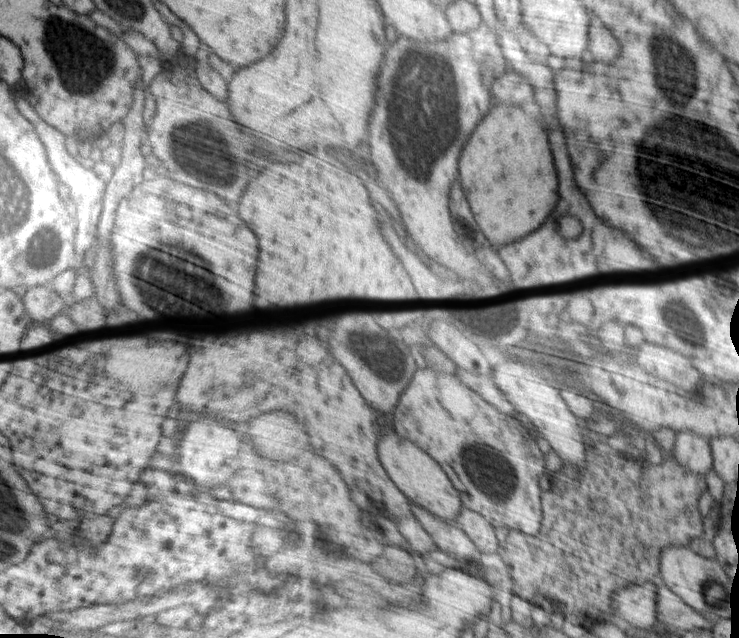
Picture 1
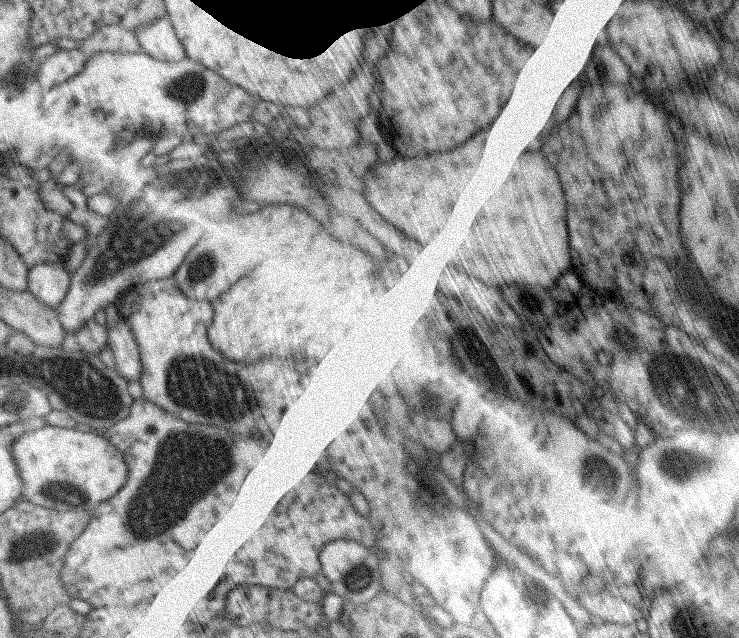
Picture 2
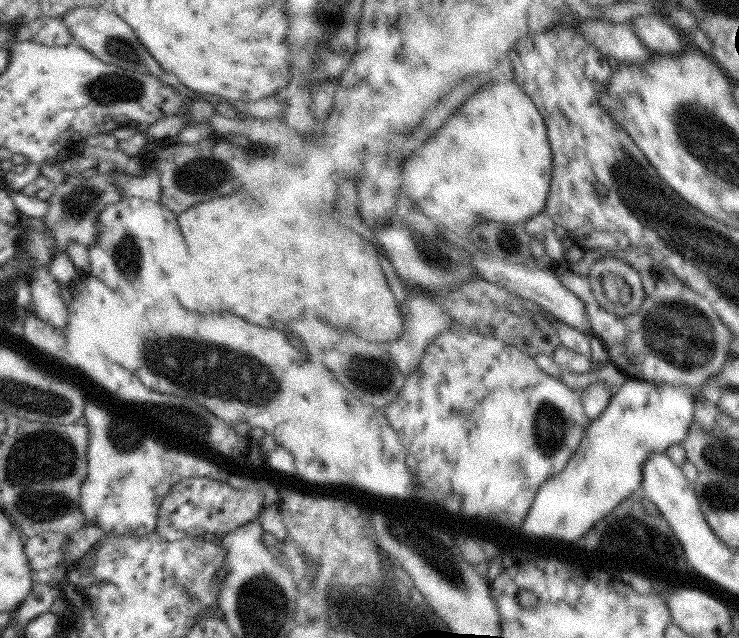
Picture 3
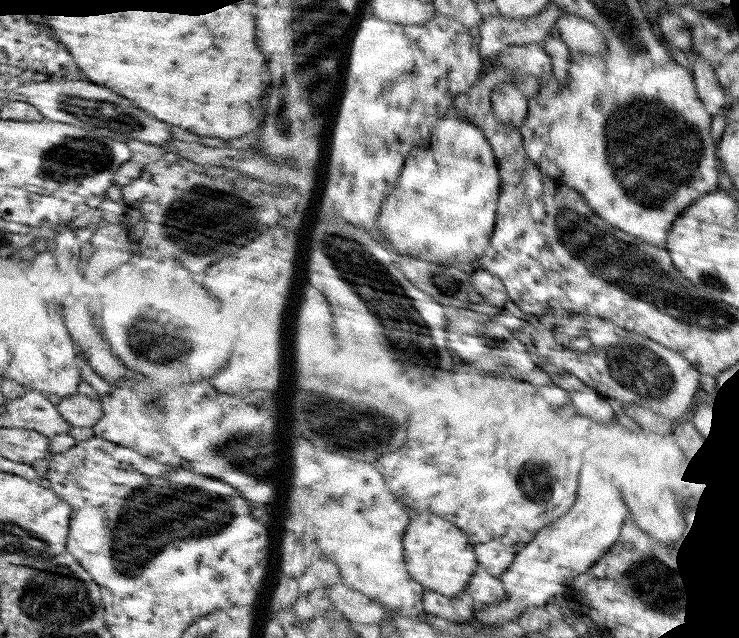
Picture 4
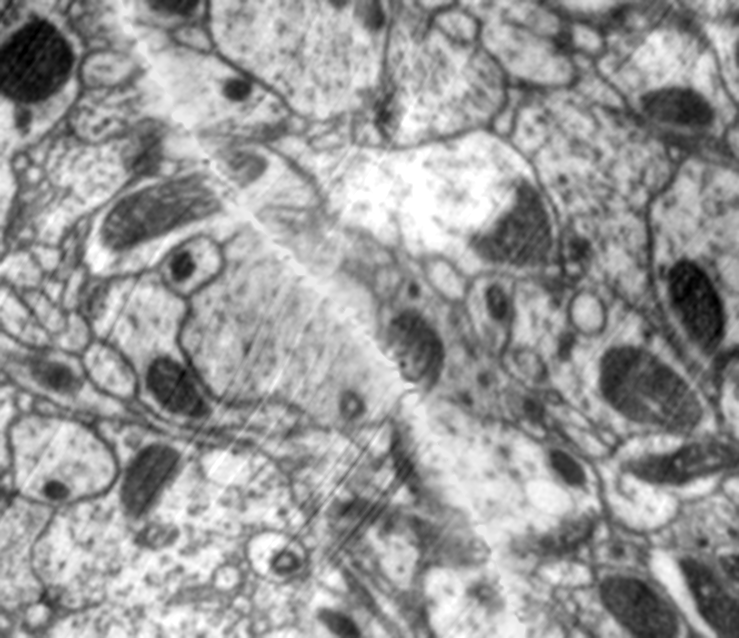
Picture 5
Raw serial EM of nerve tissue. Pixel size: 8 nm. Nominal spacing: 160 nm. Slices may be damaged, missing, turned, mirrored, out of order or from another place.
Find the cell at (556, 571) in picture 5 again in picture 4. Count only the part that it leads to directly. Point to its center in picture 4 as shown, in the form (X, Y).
(495, 557)

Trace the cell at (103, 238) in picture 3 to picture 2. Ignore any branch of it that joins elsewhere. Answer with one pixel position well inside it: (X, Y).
(223, 256)

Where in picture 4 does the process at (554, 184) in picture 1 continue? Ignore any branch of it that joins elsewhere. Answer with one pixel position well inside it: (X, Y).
(447, 205)

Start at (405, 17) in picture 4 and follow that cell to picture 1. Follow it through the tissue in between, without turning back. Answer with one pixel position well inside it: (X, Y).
(414, 16)

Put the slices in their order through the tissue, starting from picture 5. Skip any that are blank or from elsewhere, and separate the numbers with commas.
5, 2, 3, 4, 1

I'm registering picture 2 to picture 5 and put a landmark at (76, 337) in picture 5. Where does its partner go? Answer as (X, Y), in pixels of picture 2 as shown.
(106, 348)

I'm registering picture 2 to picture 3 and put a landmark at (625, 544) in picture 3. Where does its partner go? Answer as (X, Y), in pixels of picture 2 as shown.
(707, 626)

